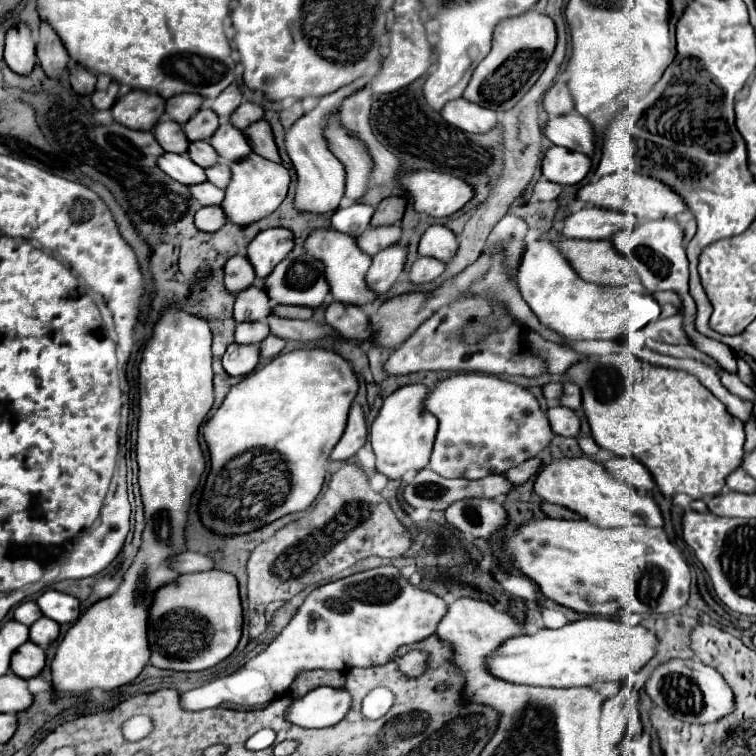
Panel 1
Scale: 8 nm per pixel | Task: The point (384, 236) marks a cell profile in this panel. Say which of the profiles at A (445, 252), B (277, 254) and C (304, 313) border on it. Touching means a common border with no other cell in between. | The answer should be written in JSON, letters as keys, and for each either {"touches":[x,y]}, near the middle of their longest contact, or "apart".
{"A":"apart","B":"apart","C":"apart"}

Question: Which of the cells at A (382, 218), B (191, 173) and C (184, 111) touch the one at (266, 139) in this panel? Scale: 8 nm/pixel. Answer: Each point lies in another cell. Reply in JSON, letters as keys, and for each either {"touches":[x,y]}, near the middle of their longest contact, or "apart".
{"A":"apart","B":"apart","C":"apart"}

